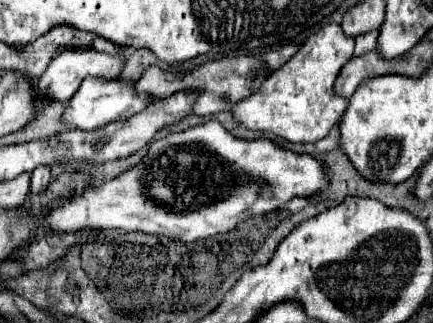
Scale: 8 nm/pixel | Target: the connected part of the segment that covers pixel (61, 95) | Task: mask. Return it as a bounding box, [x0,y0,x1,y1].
[36,49,126,101]

